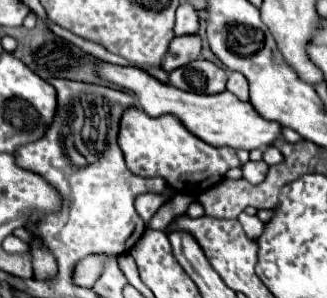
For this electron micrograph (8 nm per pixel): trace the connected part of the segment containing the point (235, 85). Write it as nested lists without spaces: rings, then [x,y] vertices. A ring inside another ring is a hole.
[[[229,71],[229,81],[227,81],[227,91],[231,91],[237,99],[249,101],[249,85],[247,79],[243,79],[241,73]]]

